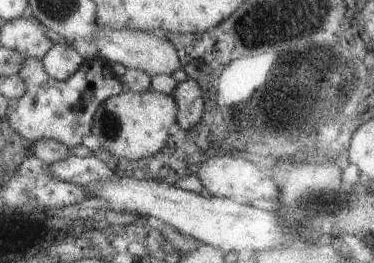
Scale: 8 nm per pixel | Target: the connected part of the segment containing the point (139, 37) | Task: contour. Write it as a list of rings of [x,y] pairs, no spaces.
[[[99,27],[94,34],[99,58],[107,64],[118,62],[127,69],[137,69],[153,75],[172,75],[175,70],[182,68],[177,50],[167,38],[159,38],[152,32],[136,31],[133,29],[110,29]]]

